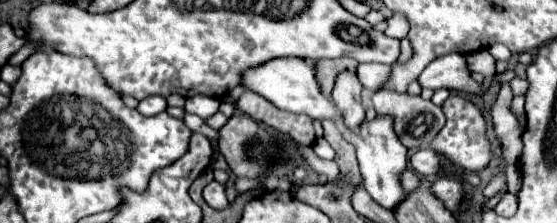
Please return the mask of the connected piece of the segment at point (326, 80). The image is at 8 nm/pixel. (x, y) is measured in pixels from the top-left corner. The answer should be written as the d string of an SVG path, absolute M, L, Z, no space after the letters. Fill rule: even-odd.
M346 57L316 61L316 75L318 75L318 81L320 81L322 93L330 97L330 87L334 85L334 75L338 75L338 71L344 71L344 69L356 71L356 65L358 63L354 63L354 59L346 59Z

